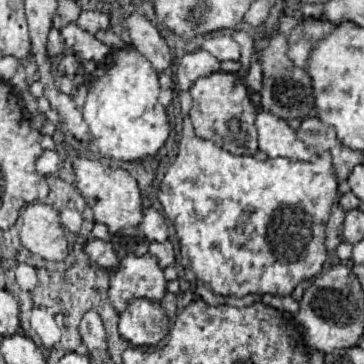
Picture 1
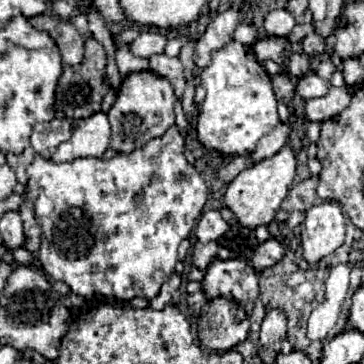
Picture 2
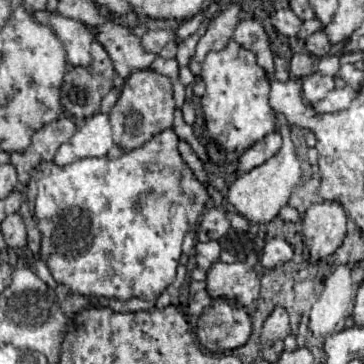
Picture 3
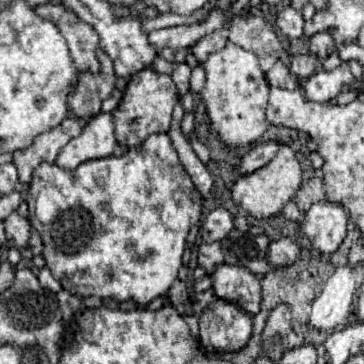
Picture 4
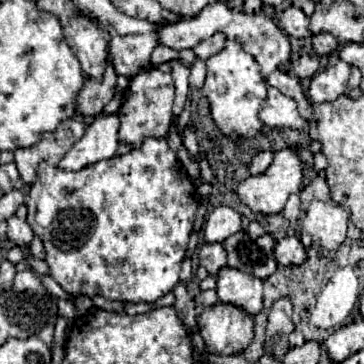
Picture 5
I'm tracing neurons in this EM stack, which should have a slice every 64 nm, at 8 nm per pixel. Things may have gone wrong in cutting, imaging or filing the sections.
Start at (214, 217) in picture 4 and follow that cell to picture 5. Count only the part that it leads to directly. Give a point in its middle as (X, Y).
(220, 225)

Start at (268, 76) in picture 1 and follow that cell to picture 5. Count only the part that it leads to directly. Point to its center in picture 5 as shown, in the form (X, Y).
(96, 94)

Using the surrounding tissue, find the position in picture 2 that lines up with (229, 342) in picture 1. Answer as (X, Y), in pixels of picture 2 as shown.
(134, 342)

